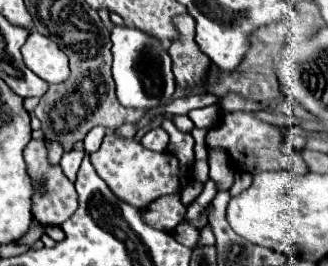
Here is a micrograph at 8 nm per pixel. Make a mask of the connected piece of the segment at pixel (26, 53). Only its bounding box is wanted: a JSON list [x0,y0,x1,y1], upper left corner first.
[21,31,71,83]

